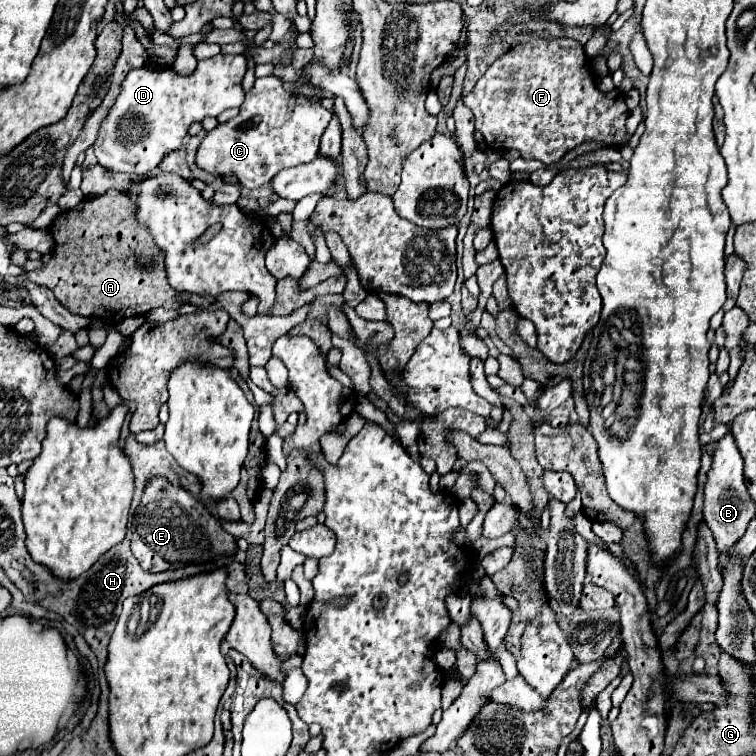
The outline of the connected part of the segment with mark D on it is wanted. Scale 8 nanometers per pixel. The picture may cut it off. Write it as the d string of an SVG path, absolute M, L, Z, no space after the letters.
M215 55L201 59L191 75L179 75L173 67L131 69L121 83L121 93L101 121L95 155L99 165L117 173L149 173L161 159L179 149L189 127L205 117L217 117L229 107L243 103L241 81L247 71L245 55Z

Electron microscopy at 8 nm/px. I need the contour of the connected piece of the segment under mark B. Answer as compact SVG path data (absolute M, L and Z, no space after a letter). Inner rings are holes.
M731 431L717 441L717 447L713 451L713 465L707 473L703 491L705 491L703 519L713 531L713 537L717 541L717 551L727 551L735 541L741 539L749 521L755 517L755 501L747 493L743 479L743 459Z

